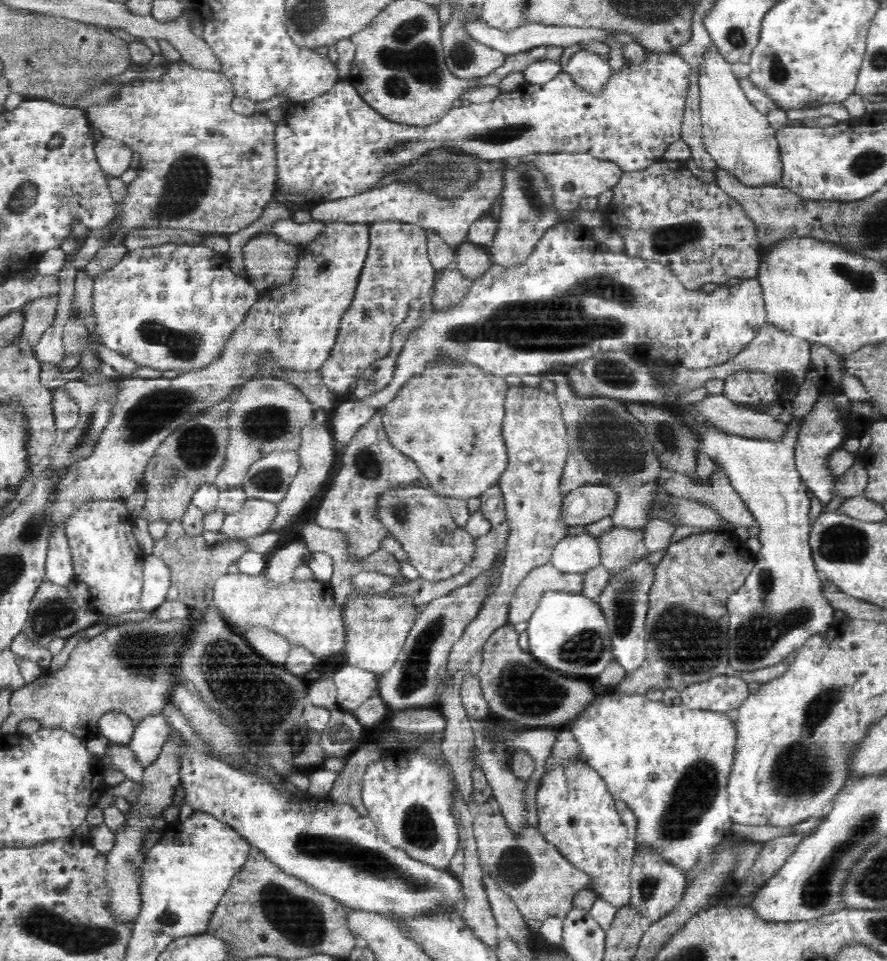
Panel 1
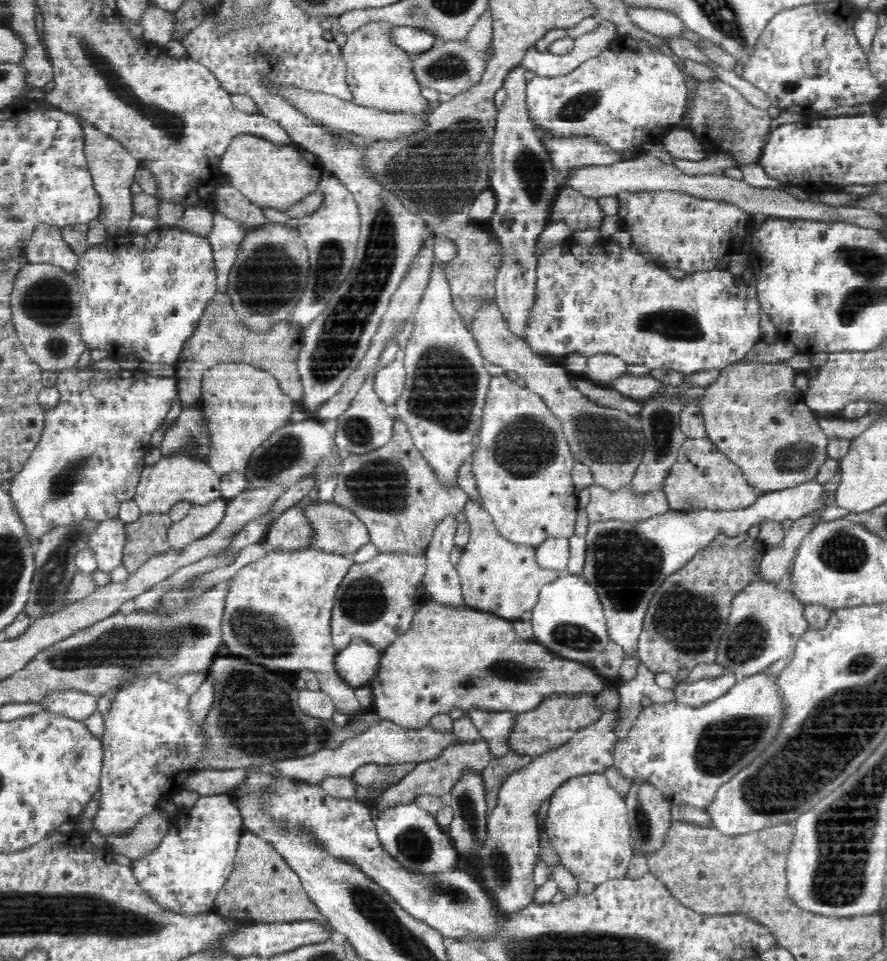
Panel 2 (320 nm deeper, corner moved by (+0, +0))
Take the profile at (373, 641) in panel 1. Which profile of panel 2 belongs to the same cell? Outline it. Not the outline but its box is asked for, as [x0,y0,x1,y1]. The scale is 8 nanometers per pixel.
[331,553,426,653]

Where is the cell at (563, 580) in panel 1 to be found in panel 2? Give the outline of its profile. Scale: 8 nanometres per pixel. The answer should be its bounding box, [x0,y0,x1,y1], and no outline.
[455,502,566,621]

